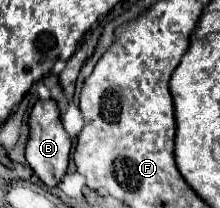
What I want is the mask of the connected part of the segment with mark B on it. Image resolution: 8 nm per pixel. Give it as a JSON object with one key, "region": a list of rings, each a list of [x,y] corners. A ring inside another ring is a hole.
{"region":[[[36,100],[30,118],[28,118],[28,126],[30,126],[30,136],[28,136],[28,144],[26,144],[26,162],[32,166],[32,170],[36,172],[36,176],[46,184],[46,186],[56,186],[62,176],[66,174],[68,168],[68,160],[70,160],[70,148],[72,148],[72,140],[66,134],[62,120],[60,120],[60,110],[58,104],[54,100]]]}

